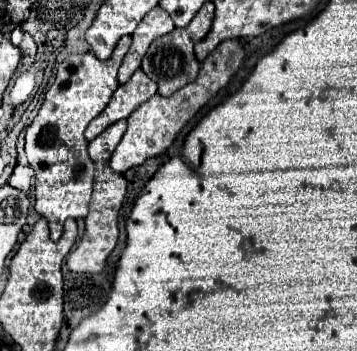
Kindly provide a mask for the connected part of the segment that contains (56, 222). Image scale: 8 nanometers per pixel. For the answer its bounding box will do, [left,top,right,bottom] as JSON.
[25,35,131,241]

